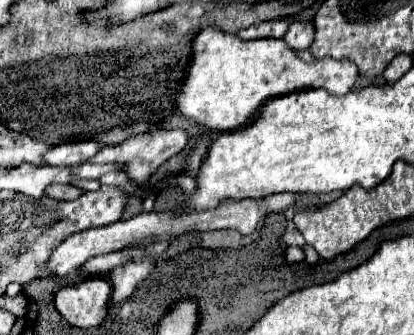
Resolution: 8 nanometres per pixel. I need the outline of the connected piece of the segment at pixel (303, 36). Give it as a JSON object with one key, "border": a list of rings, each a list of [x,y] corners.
{"border":[[[302,20],[292,22],[290,30],[284,36],[284,42],[290,48],[296,48],[296,50],[310,48],[310,44],[314,42],[314,24],[312,24],[312,20],[310,22],[302,22]]]}

